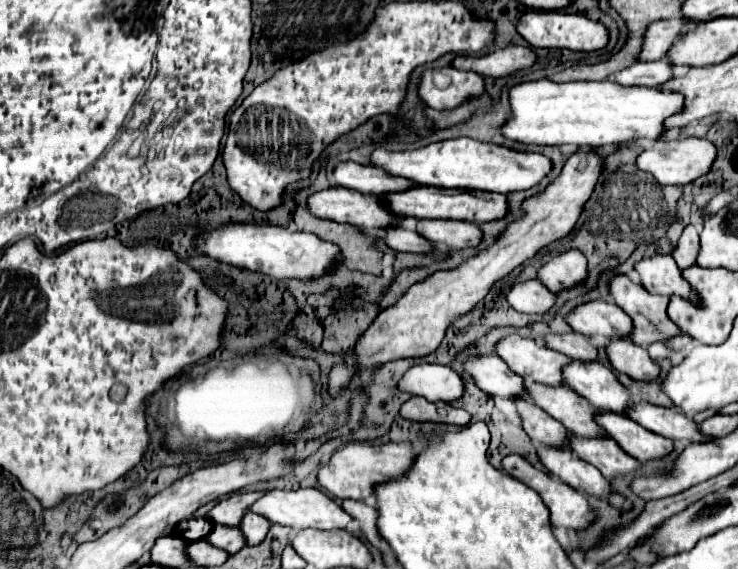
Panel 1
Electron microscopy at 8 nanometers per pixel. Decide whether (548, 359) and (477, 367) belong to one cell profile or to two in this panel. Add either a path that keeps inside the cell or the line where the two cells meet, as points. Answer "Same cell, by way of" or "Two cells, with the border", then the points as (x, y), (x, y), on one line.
Two cells, with the border (496, 355), (499, 356), (499, 358), (502, 358), (507, 363), (507, 366), (509, 366), (509, 368), (515, 374), (522, 376), (526, 380), (526, 383)

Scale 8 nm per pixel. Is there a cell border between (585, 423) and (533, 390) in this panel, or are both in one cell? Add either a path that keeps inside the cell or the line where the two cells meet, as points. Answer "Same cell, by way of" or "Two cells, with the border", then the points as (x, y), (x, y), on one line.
Same cell, by way of (563, 401)

